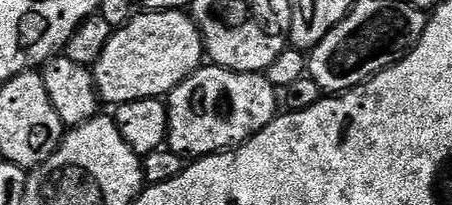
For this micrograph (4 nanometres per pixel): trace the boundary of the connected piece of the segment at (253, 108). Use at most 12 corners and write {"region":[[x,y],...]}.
{"region":[[203,65],[170,92],[169,150],[242,146],[273,123],[265,74]]}

